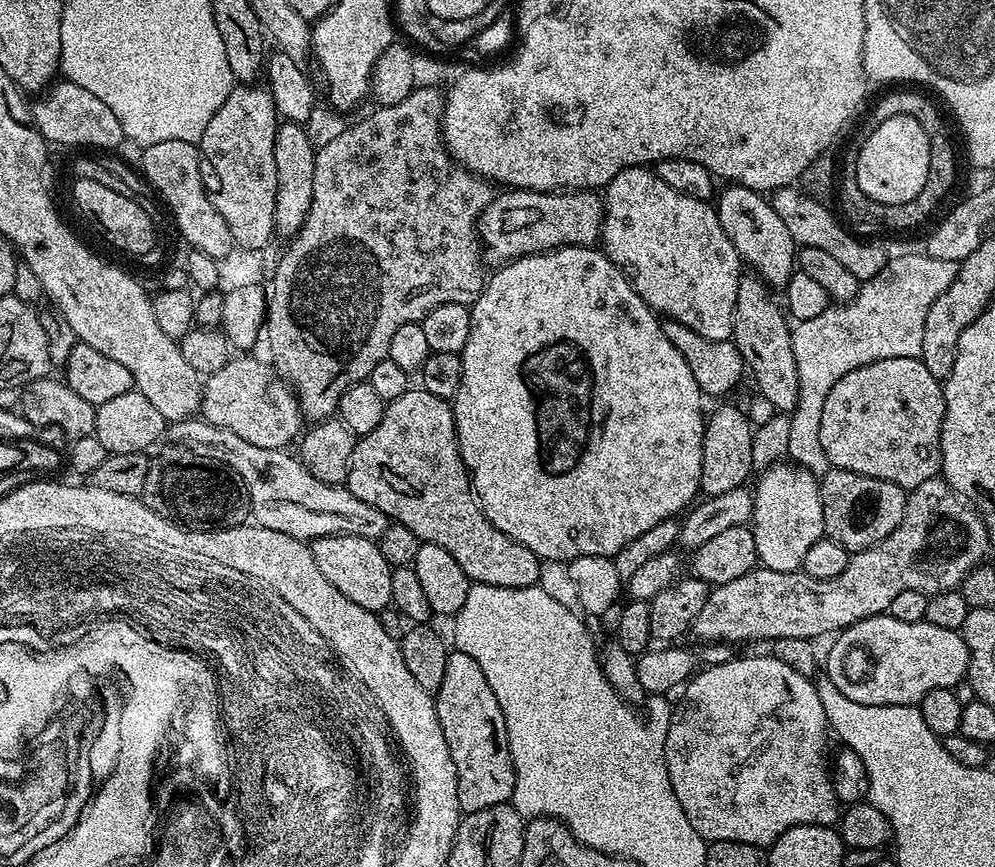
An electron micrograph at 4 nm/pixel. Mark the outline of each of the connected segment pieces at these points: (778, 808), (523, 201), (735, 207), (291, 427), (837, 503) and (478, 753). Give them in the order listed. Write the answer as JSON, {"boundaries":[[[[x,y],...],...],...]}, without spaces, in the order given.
{"boundaries":[[[[771,654],[744,656],[741,660],[733,658],[724,664],[713,664],[697,671],[687,681],[684,690],[684,701],[675,705],[672,721],[668,727],[664,757],[670,782],[674,786],[674,794],[678,794],[678,802],[682,802],[682,810],[686,810],[686,818],[690,818],[690,826],[694,826],[694,830],[698,830],[698,834],[704,837],[705,841],[737,840],[747,844],[771,846],[779,836],[786,834],[786,830],[794,826],[803,824],[832,826],[839,821],[842,804],[837,797],[829,765],[828,768],[824,765],[824,731],[827,733],[830,725],[822,710],[822,702],[818,702],[815,683],[808,676],[798,674],[798,670],[790,670],[786,662],[778,662],[778,658]]],[[[518,188],[515,190],[504,190],[499,193],[500,202],[502,204],[508,204],[508,206],[532,206],[532,210],[518,210],[512,214],[512,228],[508,228],[510,232],[506,232],[504,228],[504,234],[502,234],[502,240],[498,242],[496,240],[496,246],[506,246],[504,254],[510,254],[510,262],[513,260],[519,260],[522,256],[539,256],[542,252],[552,252],[555,248],[579,248],[581,246],[592,246],[599,241],[600,238],[600,228],[604,224],[604,201],[595,191],[592,190],[561,190],[559,192],[534,192],[527,188]]],[[[729,183],[719,189],[714,207],[741,261],[747,267],[749,264],[753,268],[749,269],[769,289],[782,290],[785,288],[794,271],[794,257],[797,255],[798,245],[790,234],[790,230],[786,230],[782,218],[778,218],[771,203],[753,188]]],[[[233,357],[214,374],[209,375],[201,389],[201,417],[212,425],[231,430],[251,445],[262,449],[285,449],[301,433],[302,417],[295,393],[285,383],[274,377],[271,367],[256,358]]],[[[829,467],[819,481],[824,536],[847,548],[849,553],[860,552],[882,542],[882,538],[886,538],[896,529],[898,522],[902,522],[908,498],[905,489],[894,482],[833,467]]],[[[449,651],[446,674],[442,674],[442,686],[434,694],[434,703],[446,746],[450,746],[450,758],[454,758],[461,813],[509,803],[516,771],[508,749],[506,720],[498,698],[494,698],[494,690],[490,690],[490,682],[486,682],[486,674],[482,674],[482,666],[470,654]]]]}

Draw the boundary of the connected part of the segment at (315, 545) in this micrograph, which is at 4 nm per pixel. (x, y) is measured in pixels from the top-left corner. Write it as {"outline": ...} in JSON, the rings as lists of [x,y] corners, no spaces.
{"outline":[[[343,534],[338,536],[317,536],[315,540],[311,541],[310,547],[314,554],[314,562],[318,562],[318,570],[322,570],[322,574],[326,574],[326,582],[330,582],[338,590],[342,590],[342,594],[346,594],[346,598],[350,598],[350,602],[354,602],[357,606],[362,606],[362,610],[370,610],[377,614],[383,613],[383,608],[387,609],[391,605],[390,578],[392,577],[393,565],[388,564],[386,558],[382,558],[382,550],[377,541],[367,540],[364,536],[346,536]]]}

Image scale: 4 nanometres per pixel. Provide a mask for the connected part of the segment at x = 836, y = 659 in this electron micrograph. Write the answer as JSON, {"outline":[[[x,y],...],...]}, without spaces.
{"outline":[[[887,614],[871,616],[843,629],[833,640],[826,675],[846,698],[866,706],[916,706],[930,690],[952,689],[968,675],[968,647],[963,635],[942,630],[925,619],[911,624]]]}

